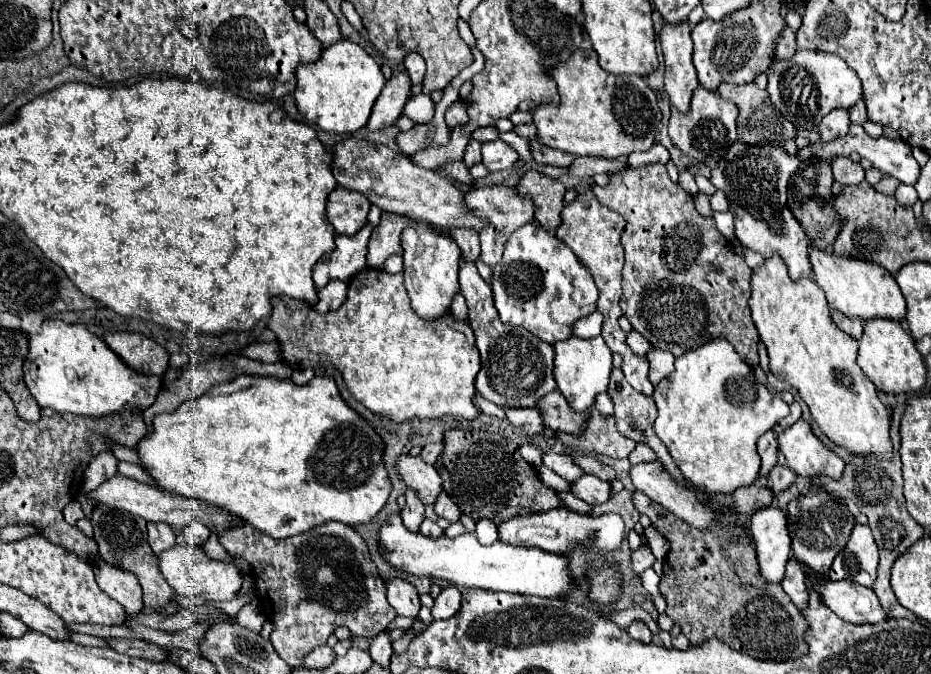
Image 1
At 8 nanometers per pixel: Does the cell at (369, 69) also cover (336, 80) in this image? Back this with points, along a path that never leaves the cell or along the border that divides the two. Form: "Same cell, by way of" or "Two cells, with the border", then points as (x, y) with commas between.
Same cell, by way of (369, 70)

